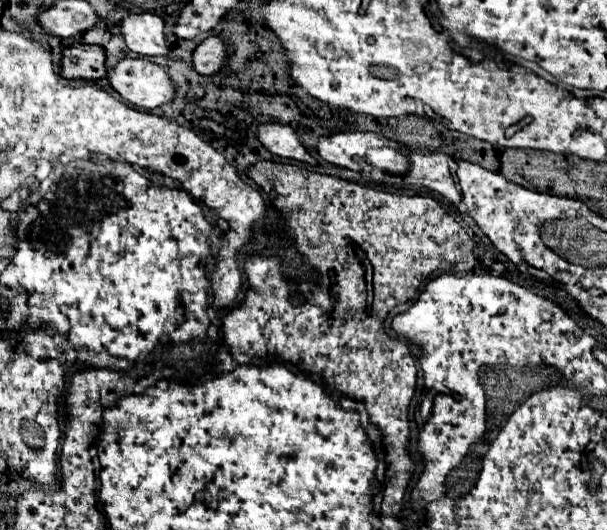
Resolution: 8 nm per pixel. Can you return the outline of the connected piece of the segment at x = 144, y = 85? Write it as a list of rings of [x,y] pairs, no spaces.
[[[125,58],[113,70],[107,80],[127,102],[153,110],[175,100],[175,82],[159,64],[147,58]]]

